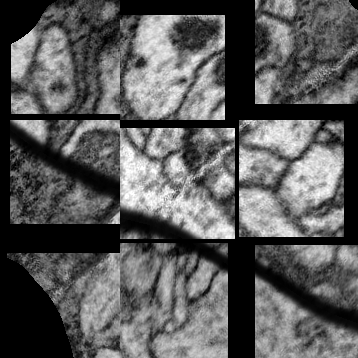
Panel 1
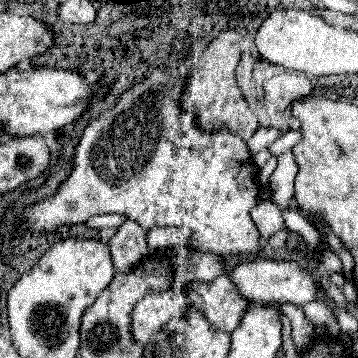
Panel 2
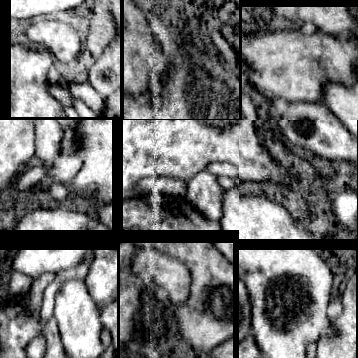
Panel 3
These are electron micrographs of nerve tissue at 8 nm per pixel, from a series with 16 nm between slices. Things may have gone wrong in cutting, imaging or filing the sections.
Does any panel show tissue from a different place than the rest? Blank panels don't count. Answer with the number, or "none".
none

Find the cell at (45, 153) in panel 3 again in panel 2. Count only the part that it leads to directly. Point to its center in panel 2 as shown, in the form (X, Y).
(282, 181)

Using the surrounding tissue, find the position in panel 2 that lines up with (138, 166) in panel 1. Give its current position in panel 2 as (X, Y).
(132, 207)

